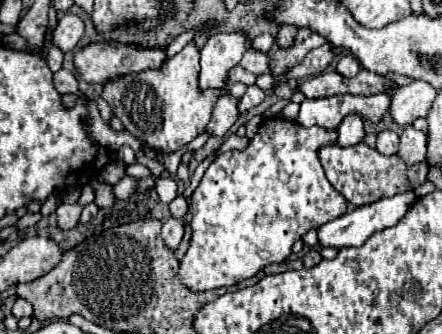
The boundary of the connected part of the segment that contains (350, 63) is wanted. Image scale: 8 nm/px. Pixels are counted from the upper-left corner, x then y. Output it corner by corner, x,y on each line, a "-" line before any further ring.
346,53
346,55
342,55
342,59
338,61
336,71
338,71
340,75
346,75
346,77
356,75
356,73
360,71
360,63
358,63
358,59
354,59
350,53

